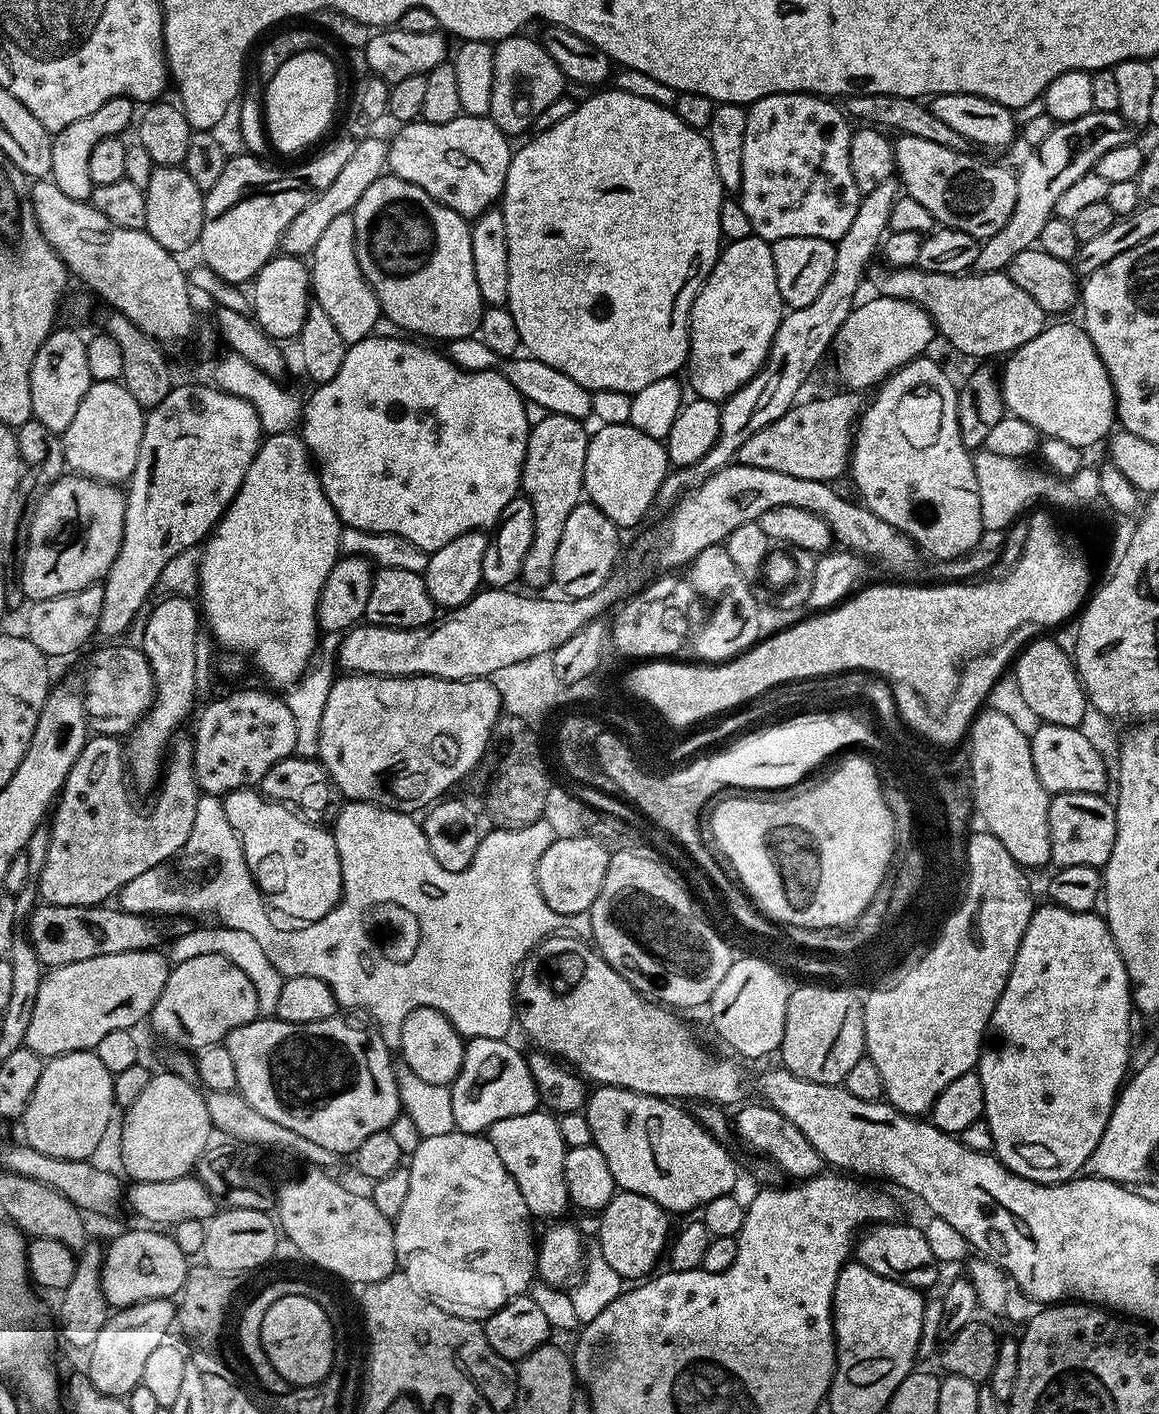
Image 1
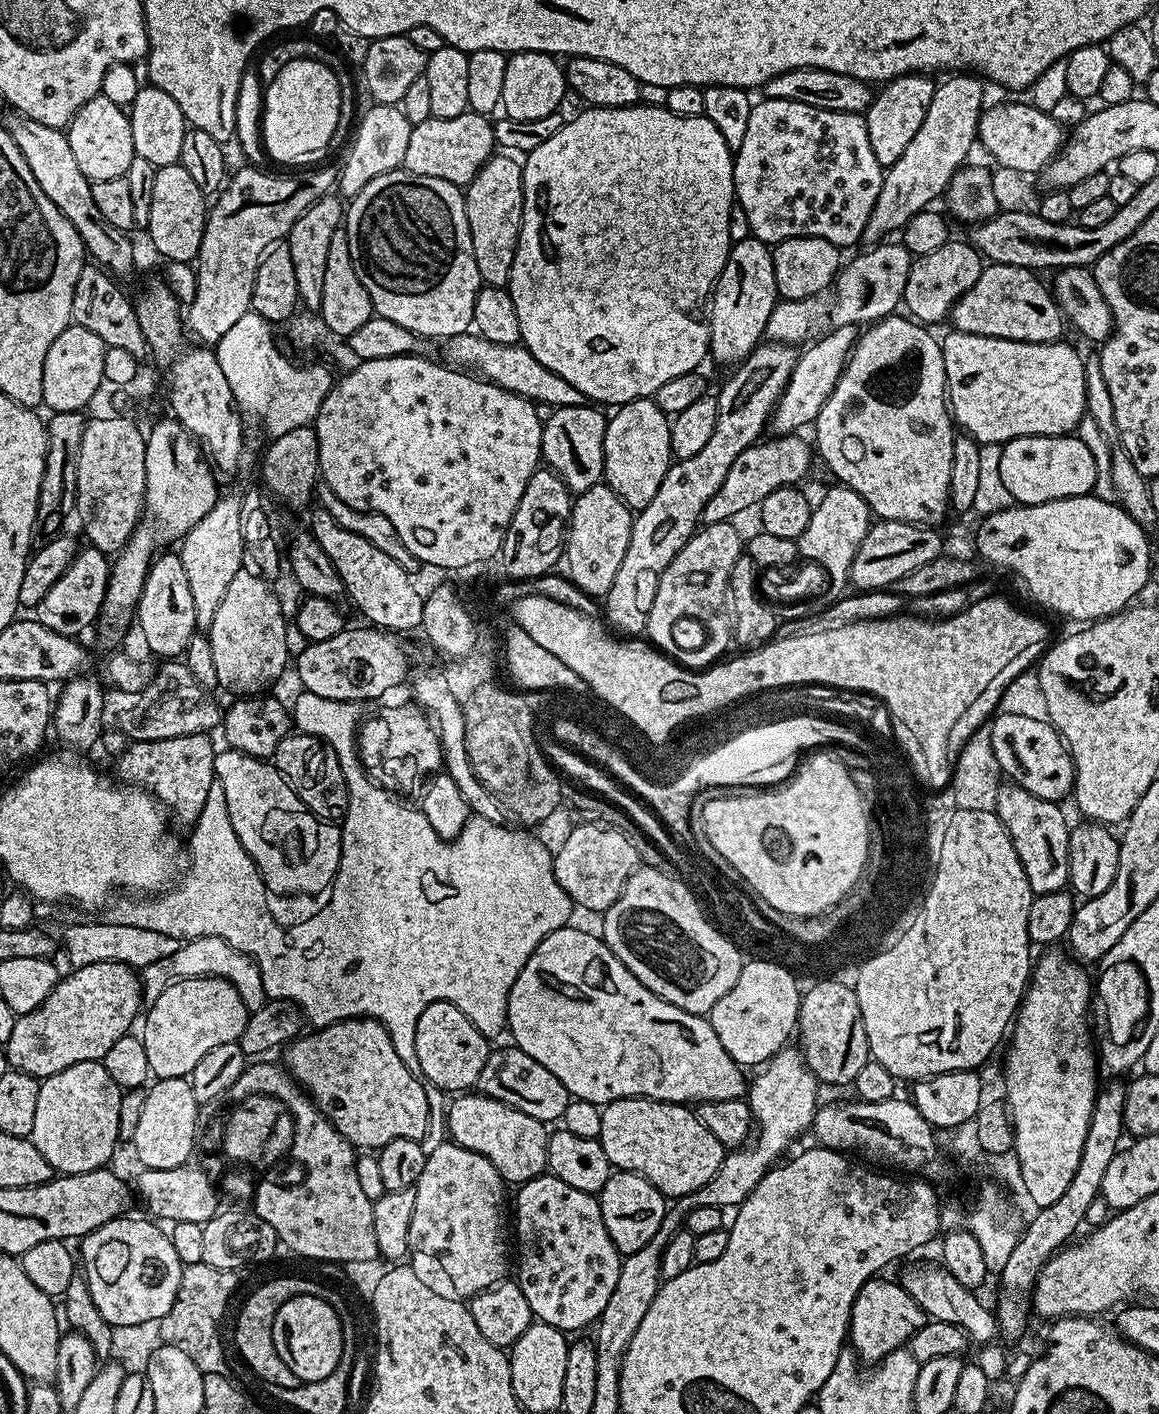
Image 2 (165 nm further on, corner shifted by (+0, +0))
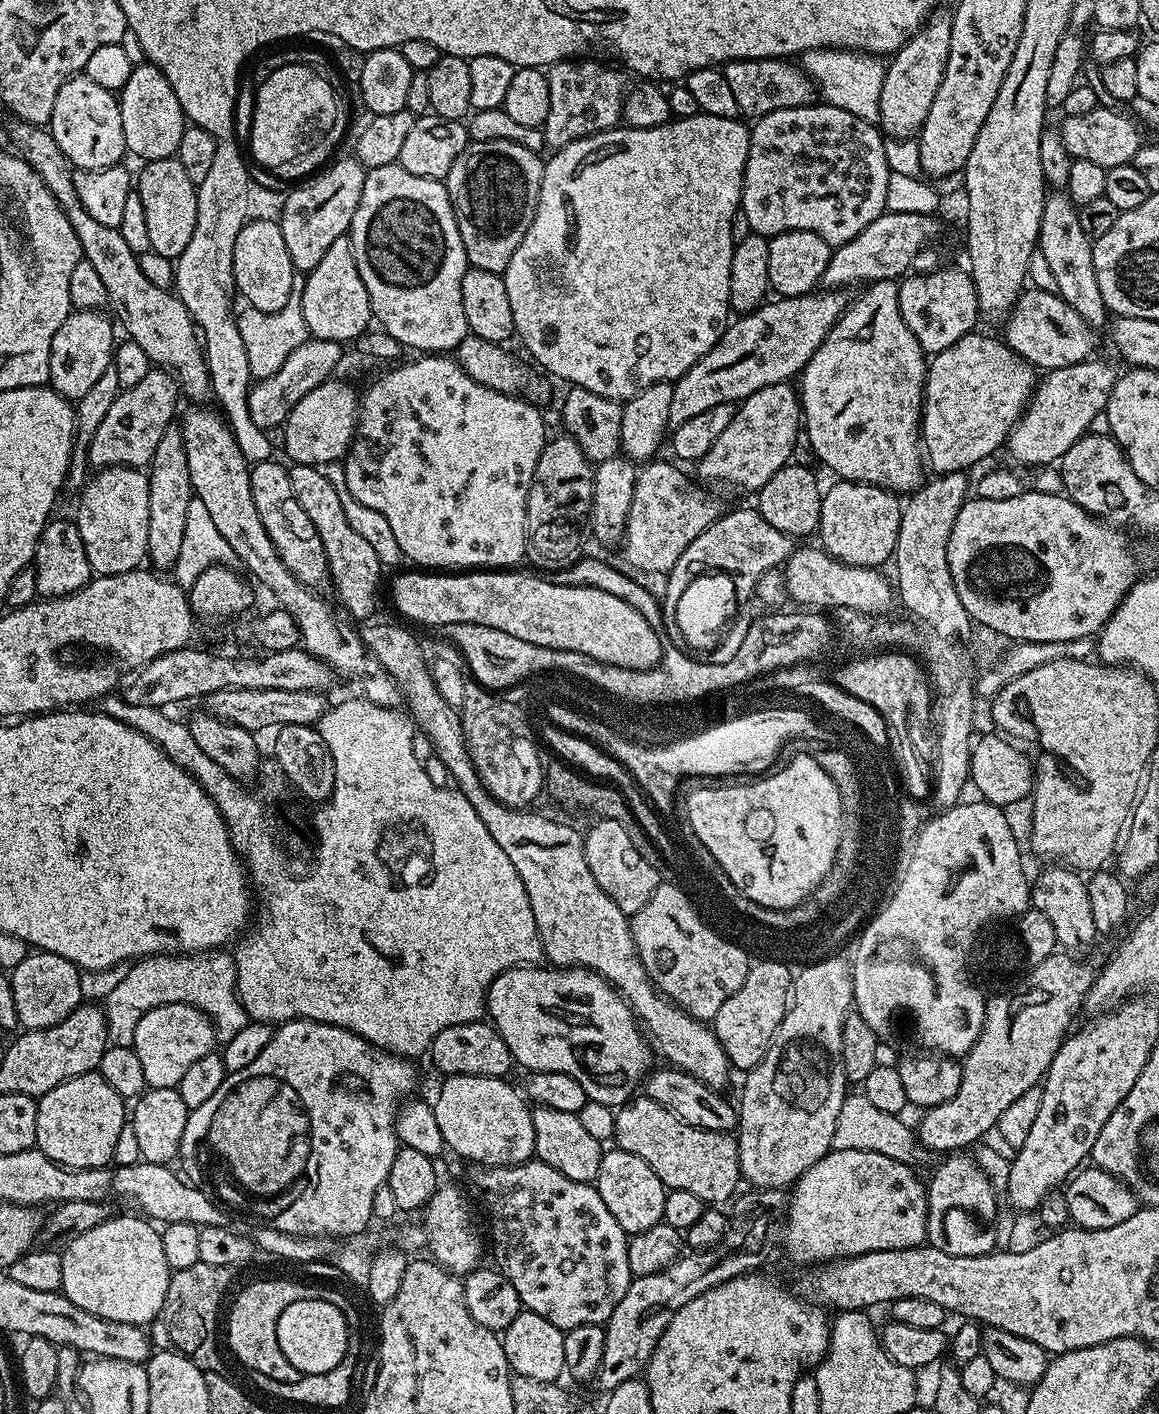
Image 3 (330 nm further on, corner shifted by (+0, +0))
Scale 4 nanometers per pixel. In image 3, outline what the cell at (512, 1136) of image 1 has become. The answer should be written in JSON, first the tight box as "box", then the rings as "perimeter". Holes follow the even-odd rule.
{"box":[432,1076,536,1168],"perimeter":[[[444,1076],[441,1081],[432,1113],[436,1115],[438,1130],[442,1130],[444,1143],[451,1151],[453,1148],[462,1159],[473,1160],[473,1165],[486,1168],[509,1168],[533,1159],[536,1147],[532,1108],[517,1085],[516,1089],[499,1076]]]}

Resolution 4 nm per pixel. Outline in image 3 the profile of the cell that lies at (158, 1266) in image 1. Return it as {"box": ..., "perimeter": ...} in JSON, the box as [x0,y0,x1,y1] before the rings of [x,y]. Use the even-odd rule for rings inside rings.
{"box":[60,1215,170,1326],"perimeter":[[[113,1215],[111,1220],[94,1226],[94,1230],[68,1241],[62,1252],[60,1291],[74,1306],[82,1306],[90,1314],[148,1326],[162,1310],[170,1269],[157,1225],[136,1216]]]}

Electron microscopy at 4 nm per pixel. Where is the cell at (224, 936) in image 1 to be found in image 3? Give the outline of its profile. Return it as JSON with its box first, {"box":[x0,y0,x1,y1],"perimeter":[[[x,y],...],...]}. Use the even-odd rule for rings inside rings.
{"box":[102,950,250,1047],"perimeter":[[[205,950],[199,954],[153,954],[131,965],[123,979],[102,1001],[109,1045],[132,1047],[134,1030],[142,1017],[158,1006],[189,1004],[202,1010],[216,1027],[216,1039],[226,1042],[250,1023],[236,993],[236,962],[224,950]]]}

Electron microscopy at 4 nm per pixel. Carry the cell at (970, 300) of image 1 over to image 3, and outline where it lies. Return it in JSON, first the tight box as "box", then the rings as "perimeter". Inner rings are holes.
{"box":[1002,287,1096,370],"perimeter":[[[1029,287],[1020,293],[1010,315],[1003,321],[1002,338],[1008,347],[1014,349],[1033,369],[1051,370],[1062,366],[1074,366],[1093,355],[1096,340],[1093,329],[1055,291],[1043,292]]]}

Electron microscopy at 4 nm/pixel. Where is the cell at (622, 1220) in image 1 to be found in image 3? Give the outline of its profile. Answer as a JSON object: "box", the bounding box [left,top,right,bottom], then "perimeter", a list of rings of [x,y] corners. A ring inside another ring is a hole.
{"box":[594,1147,664,1234],"perimeter":[[[617,1147],[605,1151],[594,1186],[602,1202],[606,1202],[606,1210],[610,1210],[614,1218],[618,1218],[618,1226],[622,1226],[626,1233],[635,1234],[650,1230],[650,1226],[661,1223],[664,1219],[664,1183],[658,1178],[658,1174],[654,1174],[654,1170],[650,1170],[650,1166],[646,1166],[646,1162],[642,1162],[642,1158],[638,1158],[638,1154],[630,1154]]]}

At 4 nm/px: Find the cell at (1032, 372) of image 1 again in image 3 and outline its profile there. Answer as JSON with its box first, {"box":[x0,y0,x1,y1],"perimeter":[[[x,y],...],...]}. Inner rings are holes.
{"box":[920,330,1037,474],"perimeter":[[[980,330],[967,332],[954,346],[935,353],[926,368],[920,422],[927,467],[936,474],[972,470],[991,452],[1001,451],[1037,383],[1037,373],[1027,360],[1003,339],[983,336]]]}

